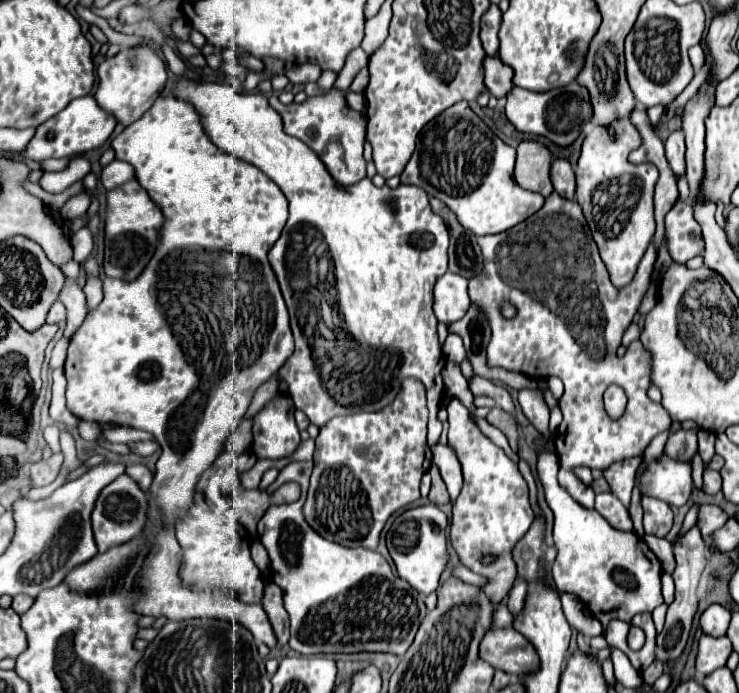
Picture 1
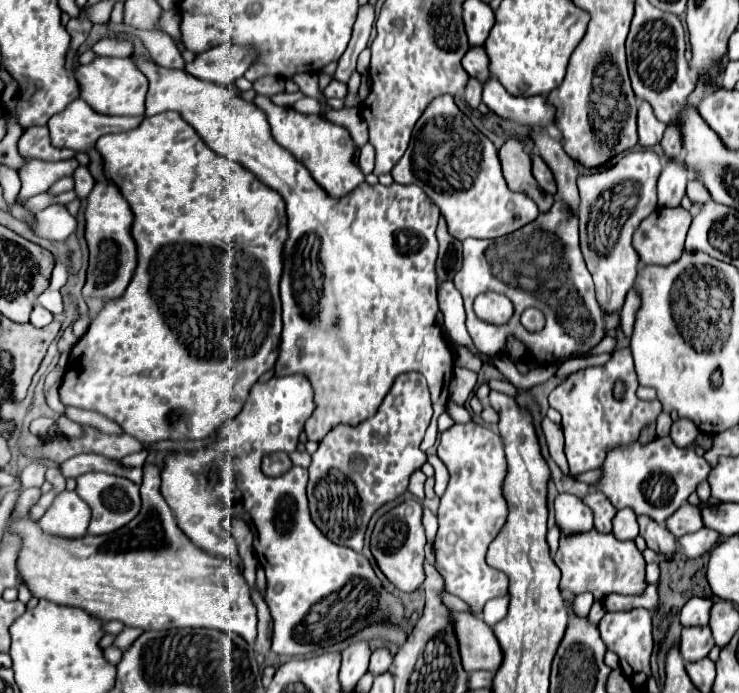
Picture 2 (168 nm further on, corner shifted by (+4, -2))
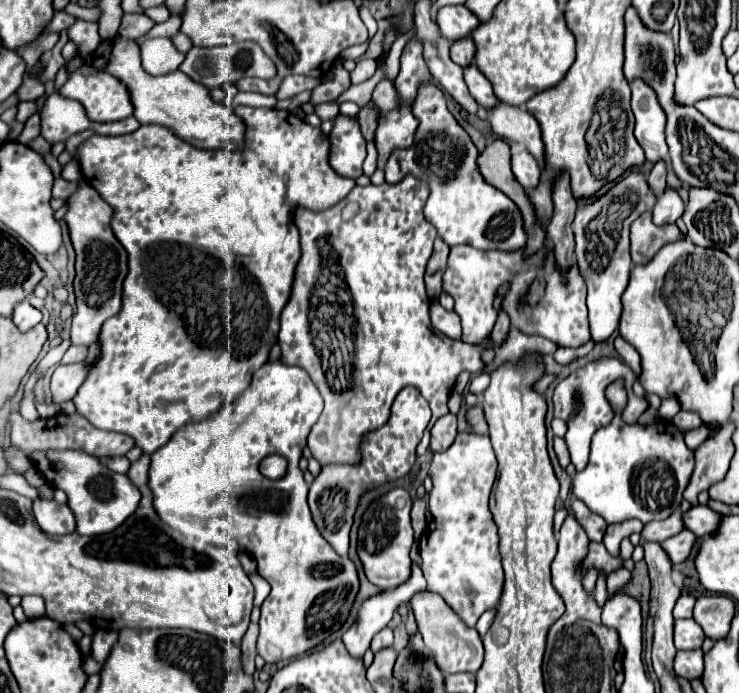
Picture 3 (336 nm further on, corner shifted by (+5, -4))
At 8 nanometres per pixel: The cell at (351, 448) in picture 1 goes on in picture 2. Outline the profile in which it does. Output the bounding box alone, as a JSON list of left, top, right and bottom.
[307,372,431,552]

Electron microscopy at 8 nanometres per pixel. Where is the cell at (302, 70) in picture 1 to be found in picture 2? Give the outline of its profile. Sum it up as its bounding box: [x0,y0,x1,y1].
[291,72,319,98]

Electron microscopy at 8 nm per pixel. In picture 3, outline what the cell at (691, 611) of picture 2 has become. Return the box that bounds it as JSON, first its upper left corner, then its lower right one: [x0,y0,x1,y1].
[674,594,696,618]

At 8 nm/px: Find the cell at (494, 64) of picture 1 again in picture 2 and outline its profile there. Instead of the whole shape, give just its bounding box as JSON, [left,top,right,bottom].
[463,46,491,84]

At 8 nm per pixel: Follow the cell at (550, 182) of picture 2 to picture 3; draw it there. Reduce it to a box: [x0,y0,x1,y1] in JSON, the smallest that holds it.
[512,150,540,188]

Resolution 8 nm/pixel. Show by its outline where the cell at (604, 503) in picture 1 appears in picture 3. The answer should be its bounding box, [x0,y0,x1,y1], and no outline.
[572,500,608,542]

